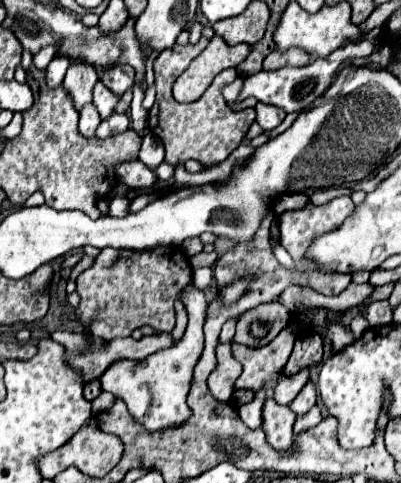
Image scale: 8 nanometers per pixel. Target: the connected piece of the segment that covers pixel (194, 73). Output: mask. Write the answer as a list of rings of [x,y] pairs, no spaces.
[[[214,36],[208,48],[192,60],[192,64],[174,82],[176,102],[194,102],[212,84],[212,78],[226,68],[236,68],[250,52],[250,46],[228,46],[220,36]]]

